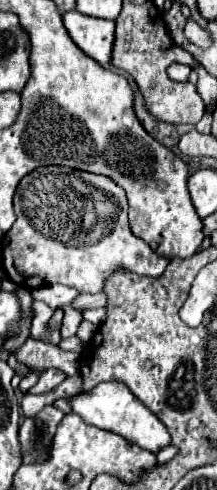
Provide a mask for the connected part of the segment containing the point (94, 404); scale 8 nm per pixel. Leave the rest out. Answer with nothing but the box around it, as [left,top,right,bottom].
[69,382,169,452]

